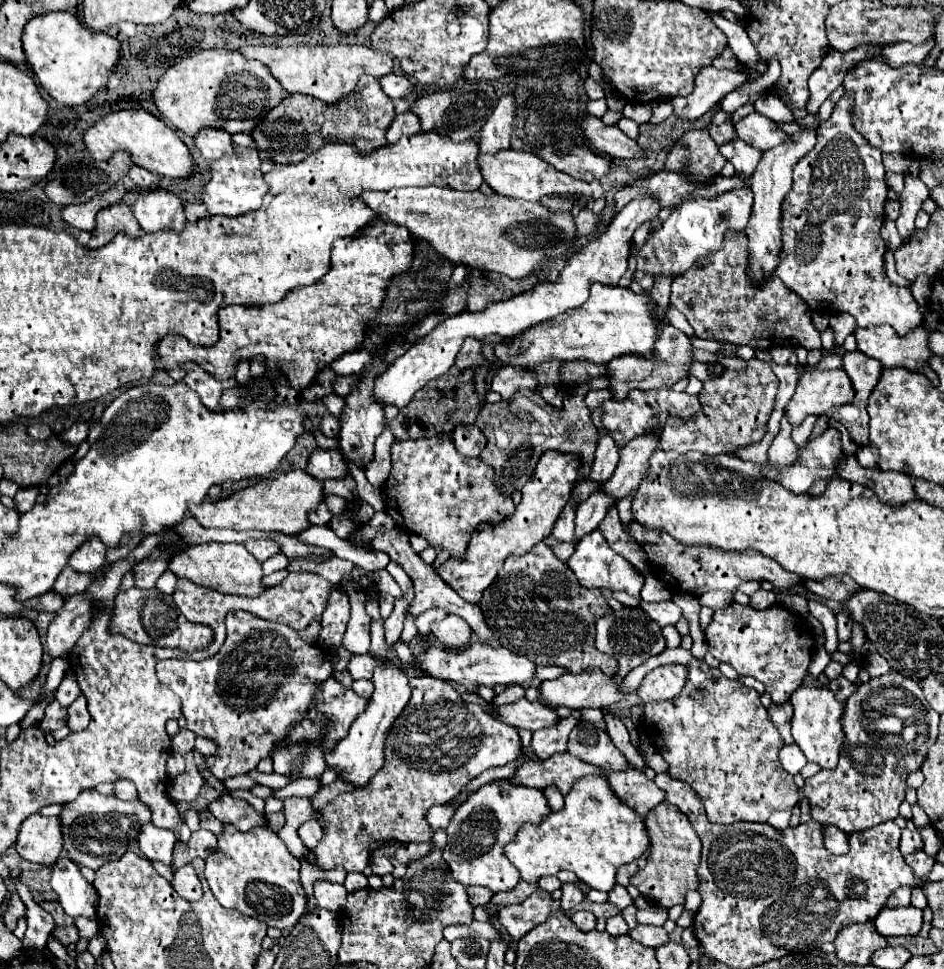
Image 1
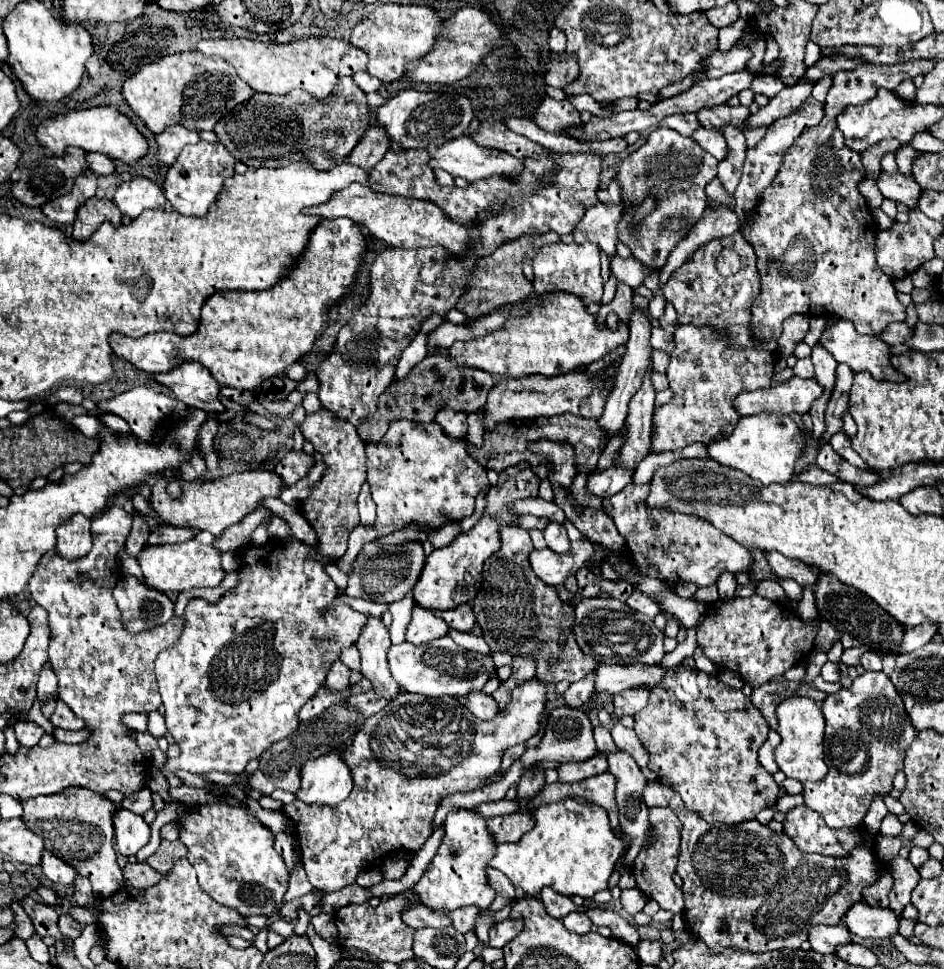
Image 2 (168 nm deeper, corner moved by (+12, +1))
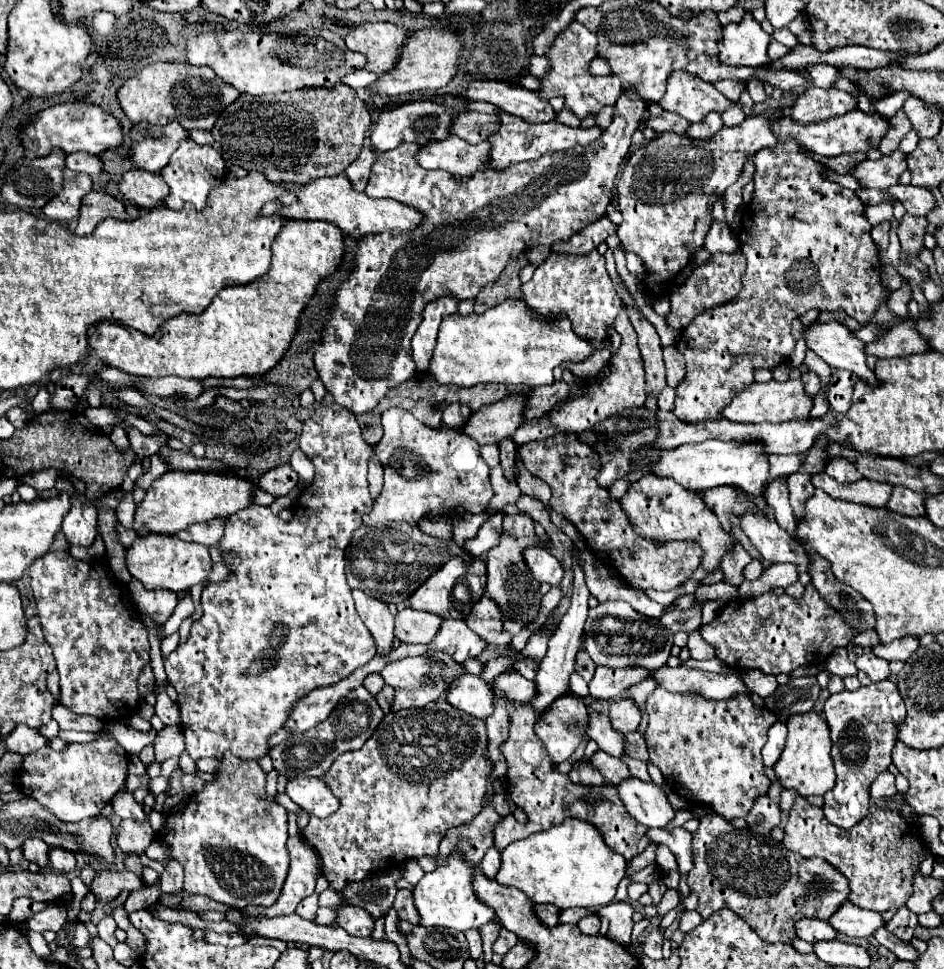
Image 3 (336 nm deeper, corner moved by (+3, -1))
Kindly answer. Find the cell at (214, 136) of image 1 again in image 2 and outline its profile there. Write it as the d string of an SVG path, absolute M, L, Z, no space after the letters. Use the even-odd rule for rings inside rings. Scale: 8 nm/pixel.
M181 124L165 128L163 134L157 134L161 164L165 166L173 164L173 160L177 160L177 156L181 154L181 148L185 148L187 144L197 144L197 142L201 142L201 136L195 130L187 130Z

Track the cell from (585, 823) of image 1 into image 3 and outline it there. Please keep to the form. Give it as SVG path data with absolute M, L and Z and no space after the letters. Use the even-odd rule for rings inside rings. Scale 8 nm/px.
M566 818L560 826L508 844L502 850L502 866L494 880L522 890L532 902L566 910L608 906L624 874L626 860L606 846L602 834L592 824Z

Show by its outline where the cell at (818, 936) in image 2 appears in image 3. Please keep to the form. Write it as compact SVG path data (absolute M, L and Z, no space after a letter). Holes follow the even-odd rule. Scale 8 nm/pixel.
M800 918L794 928L796 928L796 936L810 944L818 942L818 940L834 940L836 938L836 930L832 926L828 926L828 922L822 922L816 918Z

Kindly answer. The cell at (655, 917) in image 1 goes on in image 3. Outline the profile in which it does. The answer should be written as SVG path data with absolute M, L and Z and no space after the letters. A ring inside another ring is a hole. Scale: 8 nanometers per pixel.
M668 890L668 892L664 894L664 898L662 898L662 902L656 906L656 910L658 910L660 916L664 916L664 914L670 912L672 908L676 908L678 902L680 902L680 894L678 894L678 890Z

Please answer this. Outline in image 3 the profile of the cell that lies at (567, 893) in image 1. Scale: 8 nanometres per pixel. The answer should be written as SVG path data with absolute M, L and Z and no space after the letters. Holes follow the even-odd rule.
M534 904L532 908L534 908L534 912L538 914L538 920L544 926L556 926L558 924L558 908L554 908L554 906L542 906L542 904Z

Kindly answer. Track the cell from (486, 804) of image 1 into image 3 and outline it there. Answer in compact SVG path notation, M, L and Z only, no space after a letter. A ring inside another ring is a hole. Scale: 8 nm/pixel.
M454 854L454 858L450 858L444 868L436 868L434 872L424 874L424 878L412 890L414 906L420 916L418 924L466 932L470 928L480 928L482 924L490 922L494 918L494 910L490 910L476 898L472 890L472 874L474 874L474 864L462 860L458 854Z

